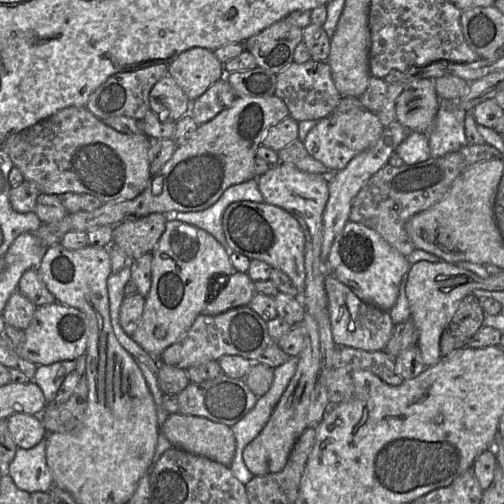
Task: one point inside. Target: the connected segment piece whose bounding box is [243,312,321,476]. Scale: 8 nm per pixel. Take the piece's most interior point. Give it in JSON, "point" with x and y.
{"point":[268,452]}

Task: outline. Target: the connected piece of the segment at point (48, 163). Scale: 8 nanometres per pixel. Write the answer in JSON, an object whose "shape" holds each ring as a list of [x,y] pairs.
{"shape":[[[67,107],[52,116],[38,122],[37,124],[13,135],[4,145],[3,150],[9,155],[14,166],[17,167],[23,174],[24,179],[35,183],[41,193],[61,195],[67,192],[76,194],[89,194],[97,197],[102,203],[110,201],[127,201],[139,196],[148,185],[151,178],[150,165],[150,148],[151,139],[145,134],[122,133],[112,127],[106,125],[100,118],[95,116],[86,107]]]}

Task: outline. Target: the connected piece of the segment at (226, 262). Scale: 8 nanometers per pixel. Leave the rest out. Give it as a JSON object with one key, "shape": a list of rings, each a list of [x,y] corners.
{"shape":[[[169,219],[161,238],[152,252],[152,282],[148,295],[145,297],[145,305],[142,317],[132,338],[151,356],[159,358],[162,352],[179,341],[191,328],[196,317],[201,314],[206,304],[212,300],[209,295],[217,289],[217,279],[223,275],[224,279],[219,286],[226,281],[226,276],[237,272],[230,260],[230,250],[222,245],[215,237],[205,230],[191,224],[175,219]]]}

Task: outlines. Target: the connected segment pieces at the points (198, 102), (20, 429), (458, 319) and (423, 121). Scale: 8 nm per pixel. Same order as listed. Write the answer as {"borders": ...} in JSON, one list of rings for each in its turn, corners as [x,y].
{"borders":[[[[222,78],[191,102],[189,114],[198,125],[202,125],[229,108],[236,99],[231,85],[226,78]]],[[[15,414],[7,418],[7,423],[15,444],[21,449],[34,447],[47,433],[38,415]]],[[[473,295],[466,296],[441,335],[441,357],[466,346],[483,326],[484,317],[485,312],[480,305],[480,299]]],[[[434,80],[412,81],[396,100],[396,121],[411,132],[429,133],[438,113],[439,102]]]]}

